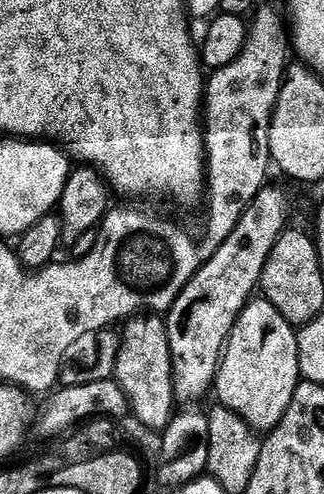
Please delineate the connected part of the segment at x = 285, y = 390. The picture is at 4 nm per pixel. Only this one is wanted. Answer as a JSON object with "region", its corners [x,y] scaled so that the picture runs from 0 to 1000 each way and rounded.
{"region":[[[772,609],[731,642],[731,654],[722,656],[719,670],[707,674],[704,692],[694,694],[682,739],[670,743],[664,767],[667,812],[698,822],[704,830],[722,830],[784,870],[796,874],[840,870],[873,850],[886,826],[904,816],[917,779],[935,771],[923,737],[920,690],[920,670],[895,660],[886,648],[873,648],[873,640],[861,640],[861,632],[833,611]]]}

